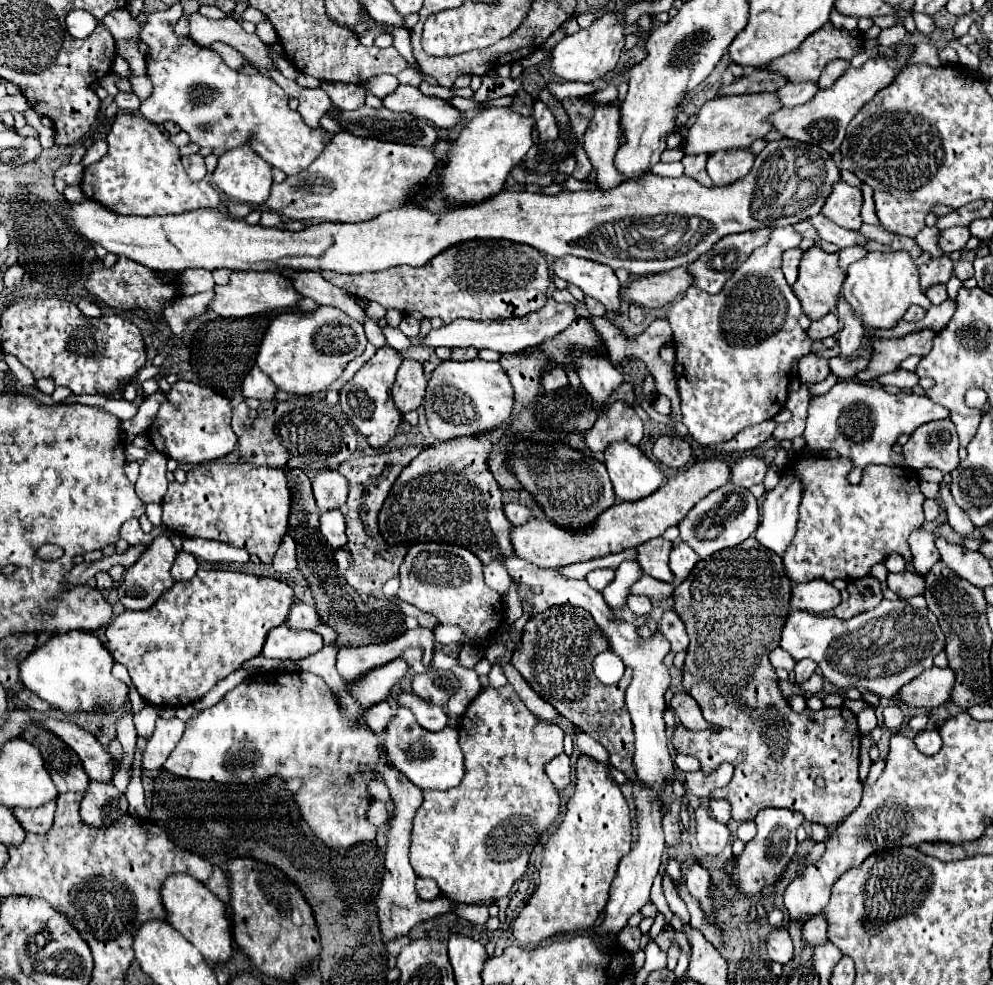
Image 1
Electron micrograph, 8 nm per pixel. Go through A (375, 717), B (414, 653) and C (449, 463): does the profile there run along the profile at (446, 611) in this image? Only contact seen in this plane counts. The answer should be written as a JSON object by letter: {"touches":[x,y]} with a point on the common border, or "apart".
{"A":"apart","B":"apart","C":{"touches":[450,544]}}

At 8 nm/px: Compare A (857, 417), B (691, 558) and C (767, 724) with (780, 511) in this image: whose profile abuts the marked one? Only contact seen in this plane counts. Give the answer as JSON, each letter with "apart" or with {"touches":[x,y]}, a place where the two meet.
{"A":"apart","B":"apart","C":{"touches":[765,546]}}

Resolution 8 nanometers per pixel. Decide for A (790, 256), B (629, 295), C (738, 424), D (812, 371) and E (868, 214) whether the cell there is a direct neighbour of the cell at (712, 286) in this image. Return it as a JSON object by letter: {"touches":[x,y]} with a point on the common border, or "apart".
{"A":"apart","B":{"touches":[689,276]},"C":{"touches":[735,270]},"D":"apart","E":"apart"}

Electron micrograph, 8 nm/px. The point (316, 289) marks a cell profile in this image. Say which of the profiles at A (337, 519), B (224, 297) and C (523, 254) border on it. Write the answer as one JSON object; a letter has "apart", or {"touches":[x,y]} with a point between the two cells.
{"A":"apart","B":{"touches":[291,283]},"C":{"touches":[337,286]}}

